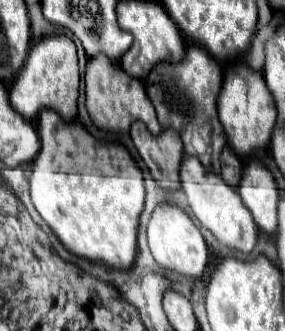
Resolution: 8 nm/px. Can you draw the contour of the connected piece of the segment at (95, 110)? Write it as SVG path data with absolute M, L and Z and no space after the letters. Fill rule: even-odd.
M97 55L87 63L85 73L85 91L87 91L87 111L95 127L103 131L129 131L129 125L135 121L131 109L131 85L133 77L127 77L119 65L109 61L105 55Z

